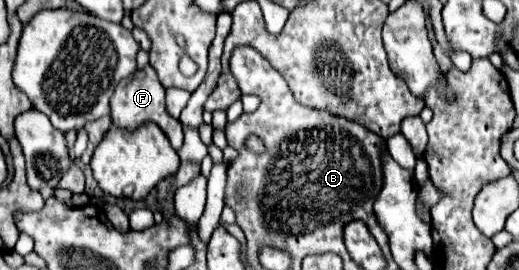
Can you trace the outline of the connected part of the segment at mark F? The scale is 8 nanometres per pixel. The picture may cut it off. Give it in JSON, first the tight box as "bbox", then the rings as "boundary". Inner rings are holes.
{"bbox":[110,65,182,151],"boundary":[[[148,65],[140,71],[136,71],[132,77],[126,77],[118,83],[112,99],[110,99],[110,107],[112,107],[112,123],[116,127],[122,127],[122,129],[128,129],[128,131],[134,131],[138,129],[142,123],[146,121],[152,121],[156,123],[164,135],[168,137],[168,141],[172,143],[172,147],[178,151],[182,147],[182,125],[178,119],[174,119],[168,111],[166,111],[166,103],[164,103],[164,87],[160,85],[158,81],[158,75],[156,71]]]}

